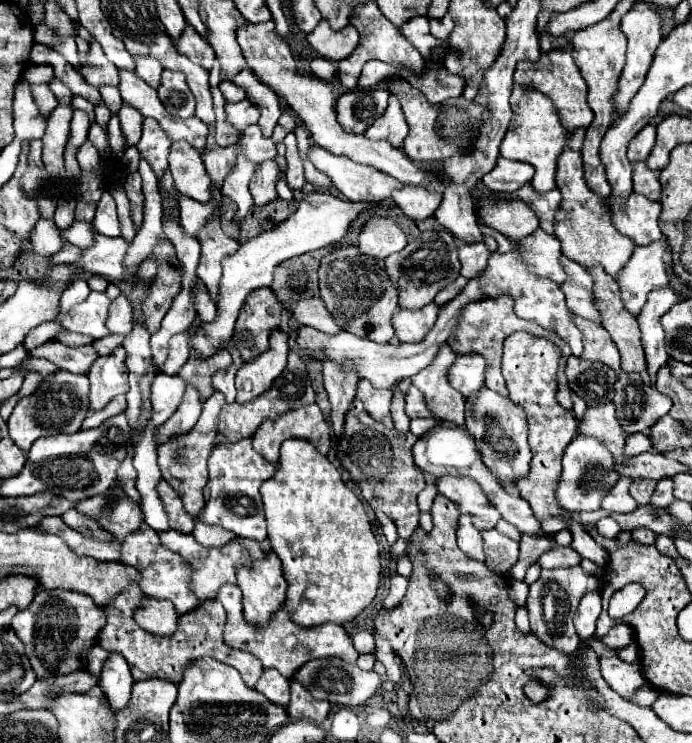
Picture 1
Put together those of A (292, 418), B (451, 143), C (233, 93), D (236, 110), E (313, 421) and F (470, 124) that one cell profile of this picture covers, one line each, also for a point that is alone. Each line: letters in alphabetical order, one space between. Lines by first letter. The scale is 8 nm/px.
A E
B F
C
D

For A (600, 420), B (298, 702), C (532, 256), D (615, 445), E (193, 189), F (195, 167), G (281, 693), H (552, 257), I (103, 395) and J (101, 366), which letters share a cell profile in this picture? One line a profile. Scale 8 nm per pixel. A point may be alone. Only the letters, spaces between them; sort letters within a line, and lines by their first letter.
A D
B
C H
E F
G
I J

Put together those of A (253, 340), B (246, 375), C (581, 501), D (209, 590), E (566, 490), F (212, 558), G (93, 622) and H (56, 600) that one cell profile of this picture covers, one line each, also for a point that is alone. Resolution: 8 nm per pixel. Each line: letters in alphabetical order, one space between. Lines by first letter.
A
B
C E
D F
G H

